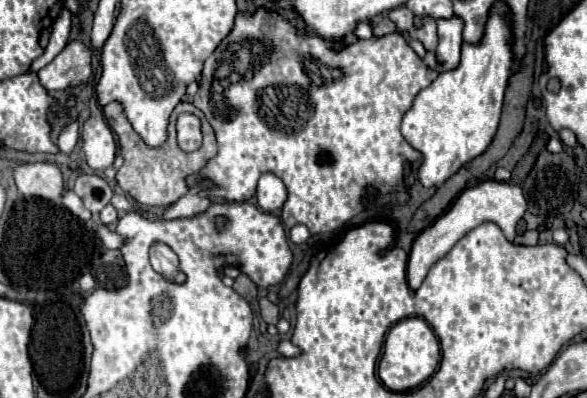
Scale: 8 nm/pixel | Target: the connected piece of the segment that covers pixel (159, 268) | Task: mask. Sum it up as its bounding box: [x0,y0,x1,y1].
[149,241,183,281]

